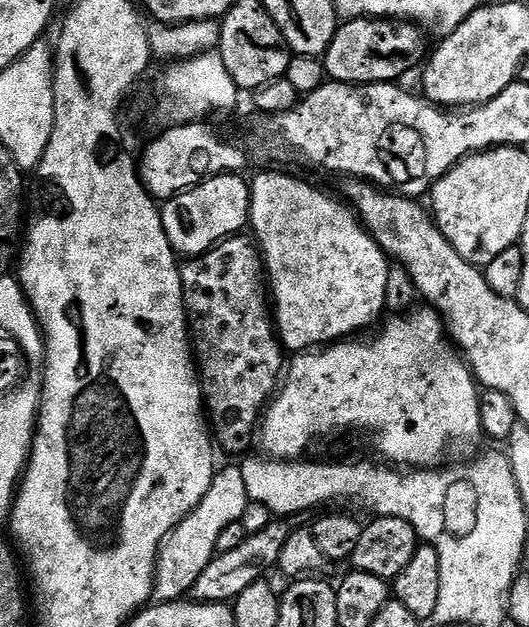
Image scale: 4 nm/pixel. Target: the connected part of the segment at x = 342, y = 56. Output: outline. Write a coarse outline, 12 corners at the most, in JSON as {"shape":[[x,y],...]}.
{"shape":[[380,18],[340,23],[325,57],[341,84],[402,81],[424,29]]}

